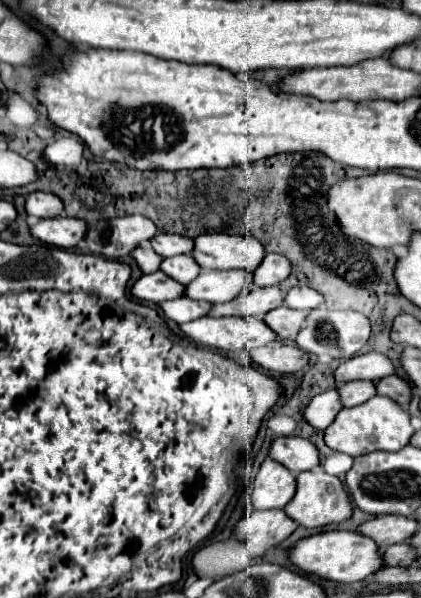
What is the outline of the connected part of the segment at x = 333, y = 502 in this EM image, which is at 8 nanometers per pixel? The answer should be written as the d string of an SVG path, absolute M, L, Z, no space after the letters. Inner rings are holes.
M313 469L313 471L303 471L297 475L297 493L285 505L285 513L305 529L319 529L331 523L341 523L341 521L351 519L353 503L343 483L337 477L325 473L323 469Z

